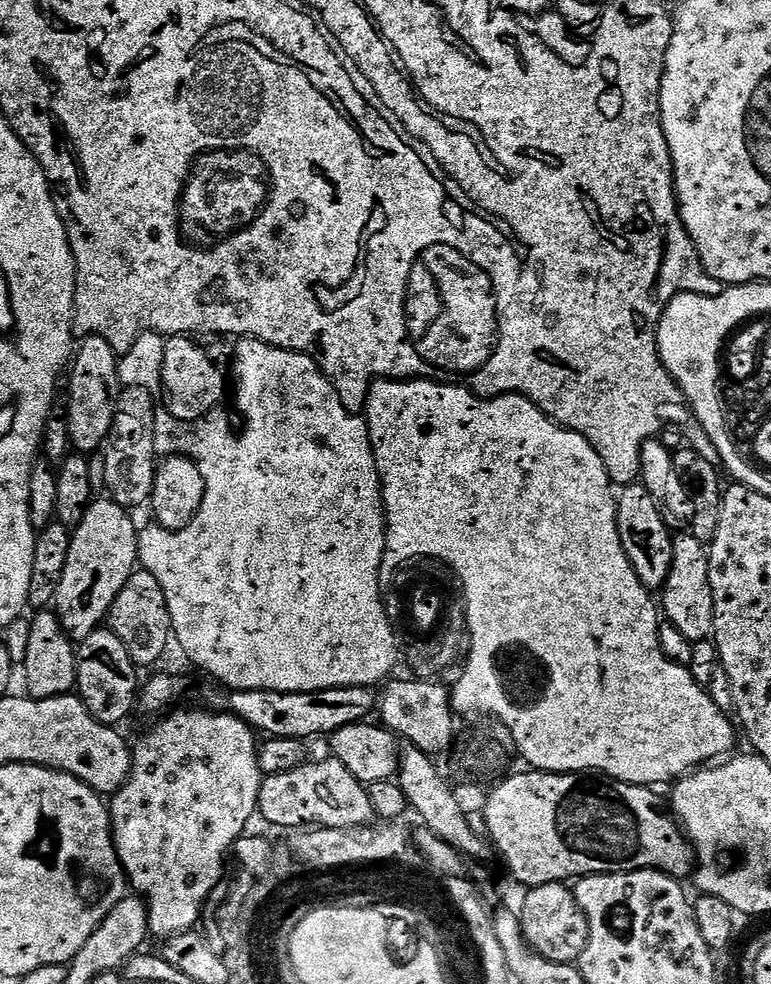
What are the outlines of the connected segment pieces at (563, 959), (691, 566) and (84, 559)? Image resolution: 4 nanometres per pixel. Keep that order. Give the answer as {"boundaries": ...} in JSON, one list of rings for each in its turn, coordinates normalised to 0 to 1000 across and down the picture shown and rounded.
{"boundaries":[[[[713,896],[678,909],[680,920],[672,923],[672,930],[685,960],[713,978],[747,980],[763,960],[763,934],[747,916],[746,905],[735,897]]],[[[878,544],[872,550],[872,578],[859,599],[859,622],[865,633],[883,641],[896,652],[917,650],[925,645],[926,608],[921,600],[918,557],[903,545]]],[[[144,506],[123,507],[115,514],[112,525],[92,544],[92,553],[71,608],[71,619],[78,634],[95,651],[102,652],[117,646],[139,629],[139,624],[158,598],[176,580],[180,570],[180,538],[176,537],[173,523]]]]}

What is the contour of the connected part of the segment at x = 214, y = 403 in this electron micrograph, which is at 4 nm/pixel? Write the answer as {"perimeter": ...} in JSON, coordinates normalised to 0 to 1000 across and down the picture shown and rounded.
{"perimeter":[[[223,341],[214,348],[210,360],[210,390],[218,402],[217,422],[233,430],[254,430],[271,419],[279,418],[293,400],[293,386],[279,368],[270,362],[268,358],[259,354],[253,345],[241,341]]]}

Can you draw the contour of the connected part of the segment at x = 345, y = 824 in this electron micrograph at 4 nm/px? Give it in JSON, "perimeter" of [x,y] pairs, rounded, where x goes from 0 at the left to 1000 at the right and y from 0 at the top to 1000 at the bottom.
{"perimeter":[[[424,770],[424,772],[415,772],[409,776],[409,774],[401,774],[393,776],[392,778],[383,780],[381,783],[374,783],[371,787],[355,787],[354,789],[344,788],[337,794],[337,806],[335,807],[335,815],[332,816],[335,822],[336,832],[342,832],[345,836],[354,837],[358,841],[381,841],[380,843],[394,843],[403,839],[406,842],[415,841],[441,841],[441,842],[458,842],[467,843],[473,839],[481,838],[485,833],[485,826],[482,823],[482,816],[477,810],[475,804],[475,798],[459,791],[458,787],[454,787],[454,783],[444,776],[444,774],[432,771]]]}

